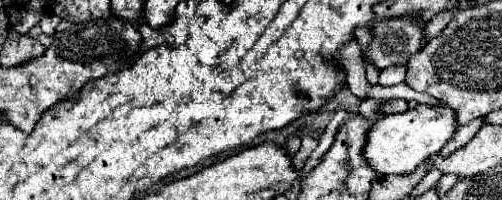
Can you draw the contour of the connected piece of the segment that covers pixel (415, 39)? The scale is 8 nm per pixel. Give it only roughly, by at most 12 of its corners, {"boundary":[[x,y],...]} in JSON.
{"boundary":[[412,17],[372,27],[366,57],[378,67],[404,65],[422,47],[424,25]]}

